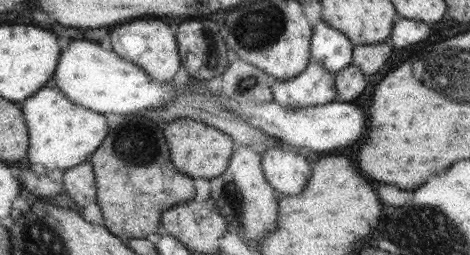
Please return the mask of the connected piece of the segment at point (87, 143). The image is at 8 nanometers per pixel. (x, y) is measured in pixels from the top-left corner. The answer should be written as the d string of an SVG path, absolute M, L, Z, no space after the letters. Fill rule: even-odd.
M46 86L21 104L28 131L30 150L28 160L34 168L65 170L86 161L102 145L108 135L108 119L104 114L76 105L56 86Z

